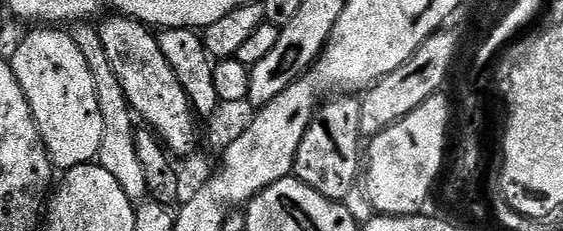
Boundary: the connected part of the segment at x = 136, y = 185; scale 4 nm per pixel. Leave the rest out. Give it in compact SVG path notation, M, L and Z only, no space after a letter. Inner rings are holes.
M76 22L70 30L72 39L78 44L83 54L83 59L90 68L91 79L95 84L95 95L98 96L99 111L102 112L103 138L98 153L98 164L115 176L122 187L123 193L135 203L142 202L147 196L146 175L143 172L142 163L139 161L135 133L137 130L135 115L129 108L129 101L123 94L123 87L119 84L111 63L108 62L107 51L103 48L102 40L99 39L96 26L90 22Z

